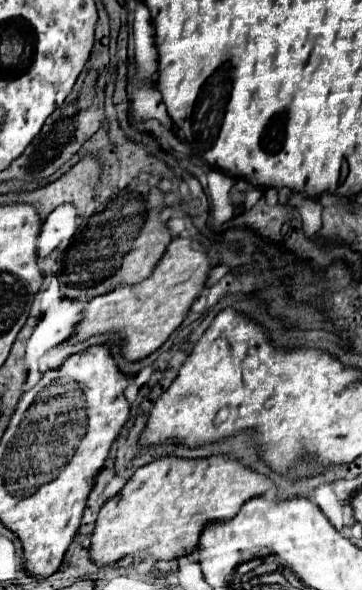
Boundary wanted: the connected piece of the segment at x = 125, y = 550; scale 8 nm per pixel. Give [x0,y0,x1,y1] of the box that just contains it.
[90,455,272,565]

